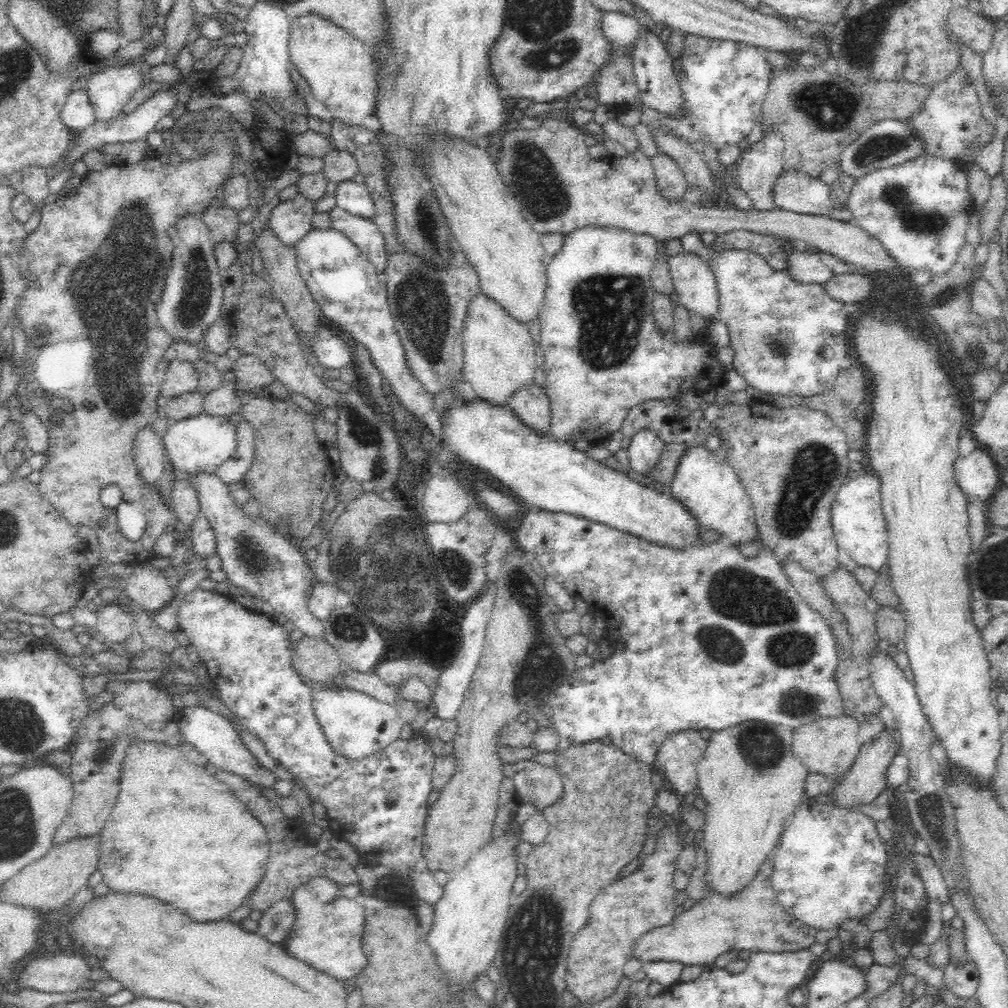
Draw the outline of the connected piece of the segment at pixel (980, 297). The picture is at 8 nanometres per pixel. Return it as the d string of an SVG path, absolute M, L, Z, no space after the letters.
M984 278L969 284L968 295L971 299L972 311L978 313L986 323L1004 317L1001 300Z

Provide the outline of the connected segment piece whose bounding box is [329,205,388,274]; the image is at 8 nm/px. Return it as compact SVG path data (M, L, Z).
M336 205L329 210L330 228L334 228L347 236L357 247L362 254L368 257L368 261L375 267L377 273L382 273L387 268L387 251L383 233L379 231L378 225L371 218L352 216L344 209Z

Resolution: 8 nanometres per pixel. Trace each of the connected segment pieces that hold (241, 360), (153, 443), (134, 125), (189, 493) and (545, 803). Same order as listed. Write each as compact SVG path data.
M241 354L233 362L232 370L236 376L238 386L249 389L268 387L275 380L263 360L250 354Z
M146 424L137 430L133 437L133 459L142 479L147 484L160 484L166 461L165 446L161 436L154 431L151 424Z
M166 90L166 91L156 91L152 96L146 99L142 104L138 104L132 112L121 113L116 118L108 120L108 122L100 122L96 120L92 126L82 130L82 132L74 133L71 136L71 142L77 138L77 145L69 152L69 155L65 158L66 167L71 166L77 160L82 158L84 153L92 151L93 148L104 147L105 144L120 142L132 142L134 140L146 139L147 135L154 131L158 127L157 122L162 118L162 116L170 115L171 110L176 106L176 104L181 104L180 99L176 93Z
M177 476L170 498L171 506L179 517L181 527L189 530L200 509L196 489L188 480Z
M533 759L520 760L515 764L503 764L503 772L514 782L522 802L536 811L552 806L563 794L563 781L554 766L545 768Z

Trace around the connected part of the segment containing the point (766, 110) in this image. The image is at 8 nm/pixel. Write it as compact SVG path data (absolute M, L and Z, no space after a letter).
M817 64L815 68L809 70L800 70L797 67L797 70L788 70L786 66L784 69L784 74L780 74L780 76L776 76L775 74L771 77L771 82L769 84L769 89L767 95L765 96L762 108L762 134L779 134L781 138L781 142L784 142L784 152L782 152L783 160L783 171L800 171L804 172L806 175L810 175L812 178L816 179L820 176L820 172L825 170L830 166L835 160L839 158L841 154L842 147L845 145L849 145L851 142L854 142L865 130L868 130L873 124L880 122L880 120L886 120L886 118L894 119L894 120L905 120L906 117L916 112L918 108L920 108L920 104L924 101L924 98L929 94L929 88L926 86L922 86L921 84L914 84L912 82L908 82L906 80L892 80L892 82L888 82L887 80L875 80L872 77L868 77L862 84L854 83L850 84L850 81L847 80L847 77L842 77L829 74L822 70L821 66Z

